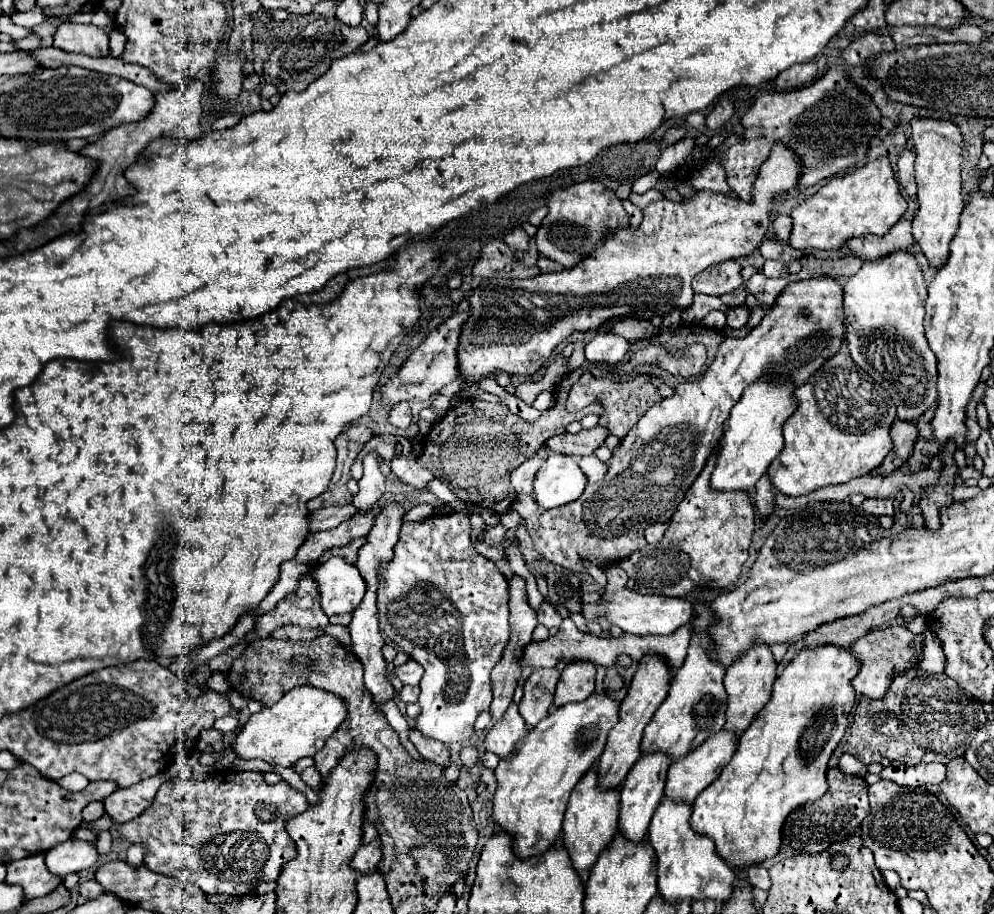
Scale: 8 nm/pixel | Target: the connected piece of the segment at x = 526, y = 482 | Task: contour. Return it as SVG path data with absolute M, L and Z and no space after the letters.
M535 455L511 473L511 487L515 489L515 493L527 493L527 495L533 493L533 479L535 479L541 465L543 465L543 459Z

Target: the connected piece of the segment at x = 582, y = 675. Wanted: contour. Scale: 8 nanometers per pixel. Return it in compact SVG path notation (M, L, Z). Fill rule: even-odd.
M583 661L567 663L557 683L557 695L553 705L561 707L573 701L585 701L587 695L591 695L593 691L595 691L595 665Z

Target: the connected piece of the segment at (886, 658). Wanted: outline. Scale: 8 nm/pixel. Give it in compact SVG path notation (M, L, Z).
M891 625L885 629L869 631L867 635L863 635L861 639L857 639L851 645L851 651L863 663L861 671L853 679L855 691L865 695L865 697L871 697L871 699L883 699L893 677L917 667L917 663L921 661L921 657L923 657L923 635L911 633L905 625Z

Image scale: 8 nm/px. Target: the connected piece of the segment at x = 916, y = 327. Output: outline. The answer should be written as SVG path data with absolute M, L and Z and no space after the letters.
M897 249L887 253L879 261L865 261L865 265L853 277L847 279L843 293L847 301L847 309L843 305L843 311L847 325L847 349L851 353L851 359L861 369L865 369L875 381L891 383L887 393L897 405L899 419L913 419L923 415L923 411L927 411L937 399L937 359L925 339L923 319L927 285L923 279L923 271L915 259L915 253L909 249Z

